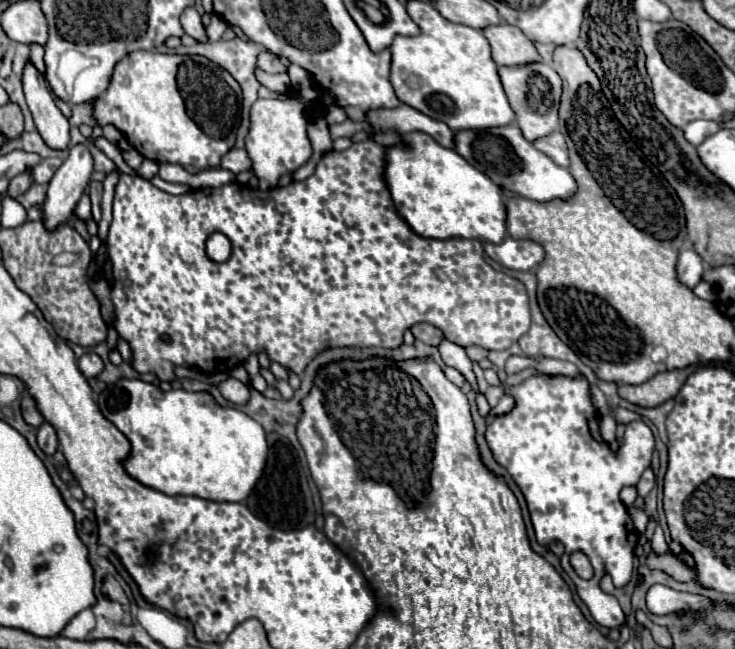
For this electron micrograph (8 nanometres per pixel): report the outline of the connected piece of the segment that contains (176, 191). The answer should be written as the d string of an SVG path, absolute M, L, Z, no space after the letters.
M158 175L154 176L150 180L150 182L153 185L155 185L156 187L158 187L159 189L161 189L167 193L170 193L172 195L181 195L190 190L190 187L188 185L177 184L177 183L168 183L162 179L160 179L160 177L158 177Z

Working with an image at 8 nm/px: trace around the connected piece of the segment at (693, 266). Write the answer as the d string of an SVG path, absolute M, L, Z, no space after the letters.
M684 247L680 251L680 257L678 257L678 279L686 287L694 289L700 283L702 273L704 273L704 261L702 261L702 257L694 249Z

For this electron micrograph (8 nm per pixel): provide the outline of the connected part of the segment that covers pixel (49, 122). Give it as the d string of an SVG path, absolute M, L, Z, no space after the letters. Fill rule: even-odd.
M32 63L26 65L24 69L24 93L28 107L32 111L36 129L44 143L50 149L68 149L70 145L70 125L68 119L62 115L62 111L56 107L54 97L50 89L46 87L44 77L36 71Z

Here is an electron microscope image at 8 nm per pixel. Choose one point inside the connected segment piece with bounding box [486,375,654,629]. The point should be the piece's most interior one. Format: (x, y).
(550, 443)

